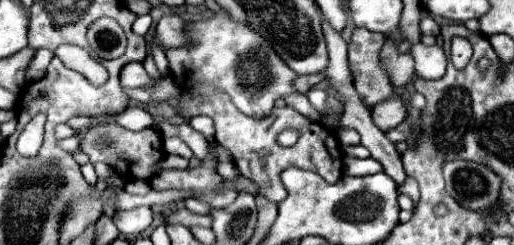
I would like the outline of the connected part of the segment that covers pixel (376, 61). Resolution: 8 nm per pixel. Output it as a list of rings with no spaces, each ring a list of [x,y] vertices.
[[[356,28],[352,34],[352,42],[348,44],[354,88],[368,108],[392,96],[392,82],[386,70],[382,70],[380,66],[382,46],[384,36],[366,28]]]

